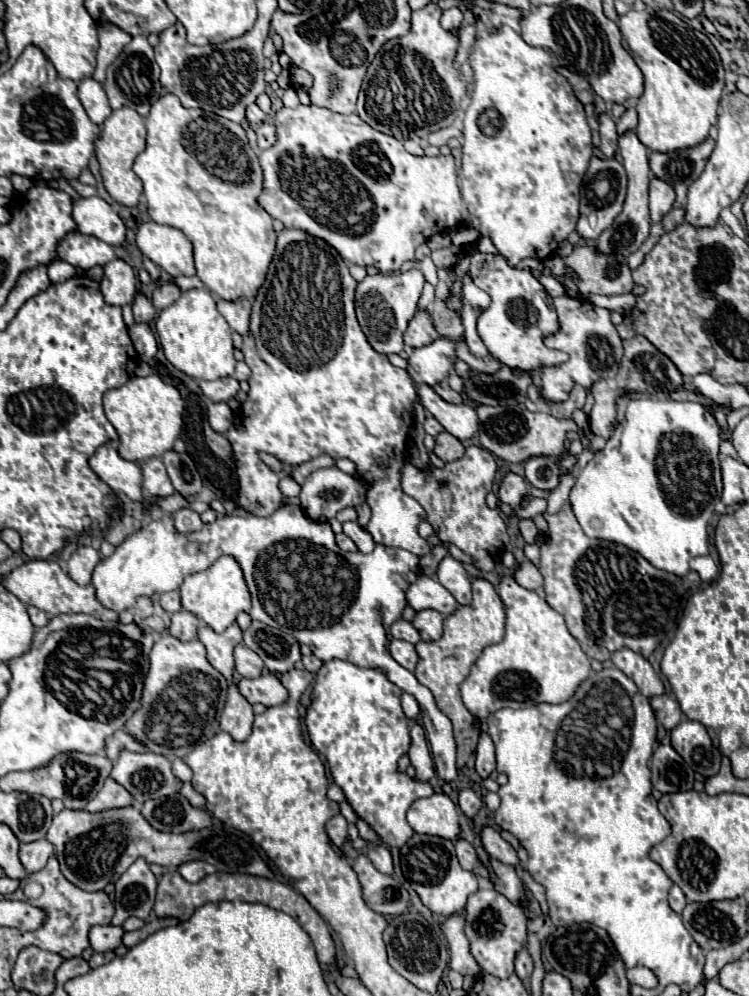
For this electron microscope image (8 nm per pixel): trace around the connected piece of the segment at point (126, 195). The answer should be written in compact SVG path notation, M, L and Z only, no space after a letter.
M132 107L114 109L112 115L104 121L102 131L100 131L98 139L94 141L94 145L96 145L96 159L100 163L100 173L102 173L102 181L104 181L106 191L118 203L134 207L140 201L140 195L142 195L142 189L144 189L142 181L132 171L132 163L134 163L136 155L140 151L144 151L144 147L146 147L144 117L138 111L134 111Z

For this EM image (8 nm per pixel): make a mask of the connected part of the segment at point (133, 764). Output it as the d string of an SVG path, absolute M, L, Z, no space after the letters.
M122 751L110 777L138 803L168 797L182 789L182 781L172 773L172 763L156 753Z

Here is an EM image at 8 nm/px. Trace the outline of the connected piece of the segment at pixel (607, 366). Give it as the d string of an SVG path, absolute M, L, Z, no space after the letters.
M570 295L556 297L554 307L560 319L560 331L548 337L544 343L550 349L568 353L570 359L558 367L542 369L542 391L540 393L546 401L564 401L568 399L568 393L572 391L574 385L582 385L590 389L592 383L614 377L620 369L624 347L622 347L622 339L618 337L614 323L610 321L608 309L598 307L588 299L570 297Z

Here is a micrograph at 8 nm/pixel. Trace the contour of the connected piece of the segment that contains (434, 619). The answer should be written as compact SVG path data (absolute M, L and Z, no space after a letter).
M434 609L418 611L412 625L418 629L422 641L436 641L442 637L442 621L444 617Z

